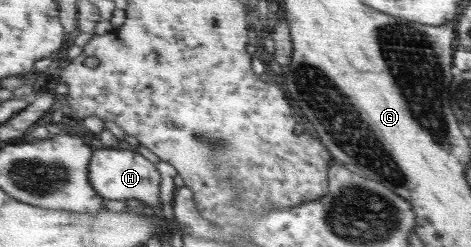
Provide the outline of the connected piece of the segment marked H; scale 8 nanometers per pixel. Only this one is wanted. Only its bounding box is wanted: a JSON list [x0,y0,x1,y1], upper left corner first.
[89,143,164,216]

